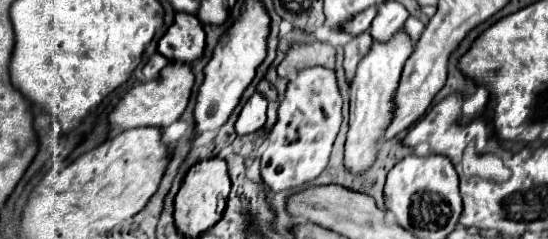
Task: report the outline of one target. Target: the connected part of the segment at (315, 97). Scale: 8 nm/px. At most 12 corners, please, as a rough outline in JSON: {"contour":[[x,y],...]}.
{"contour":[[302,69],[262,151],[270,191],[314,181],[342,123],[334,71]]}

